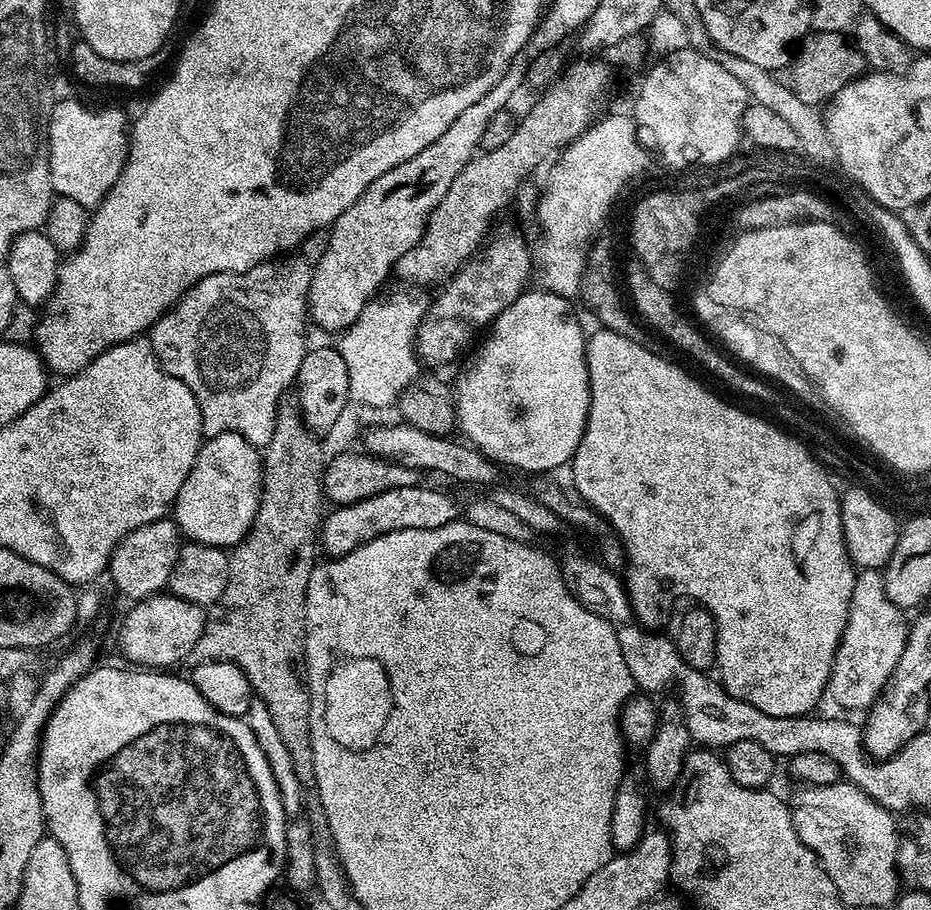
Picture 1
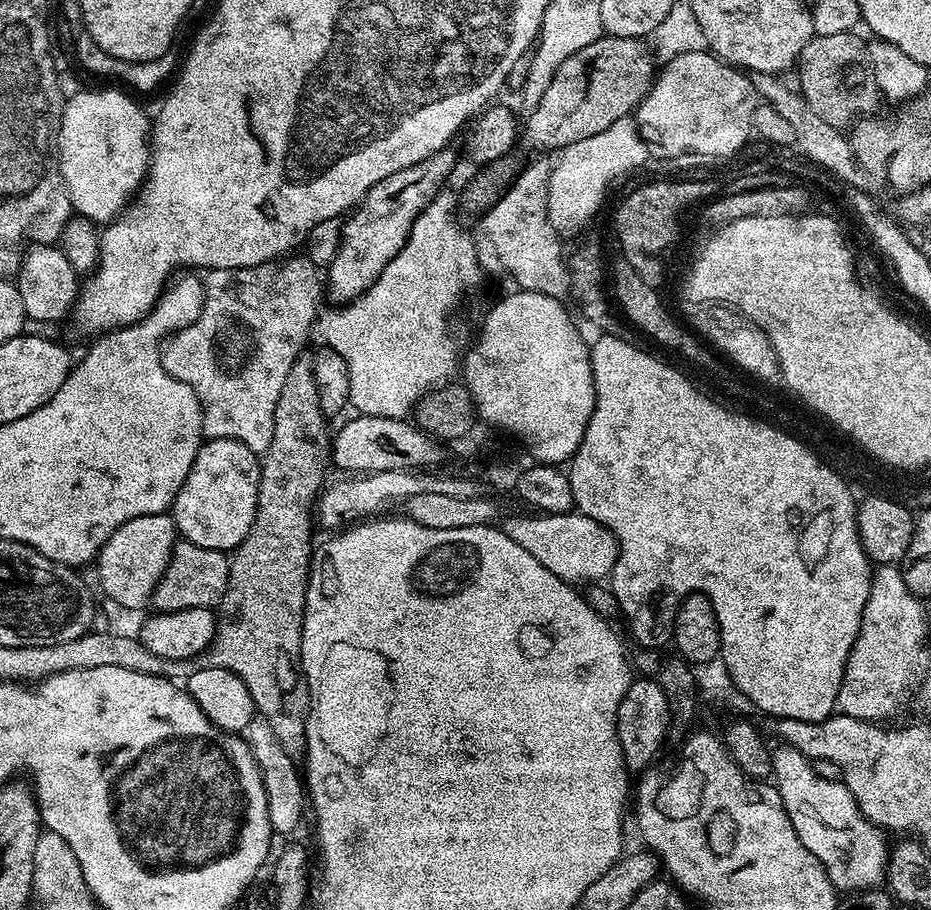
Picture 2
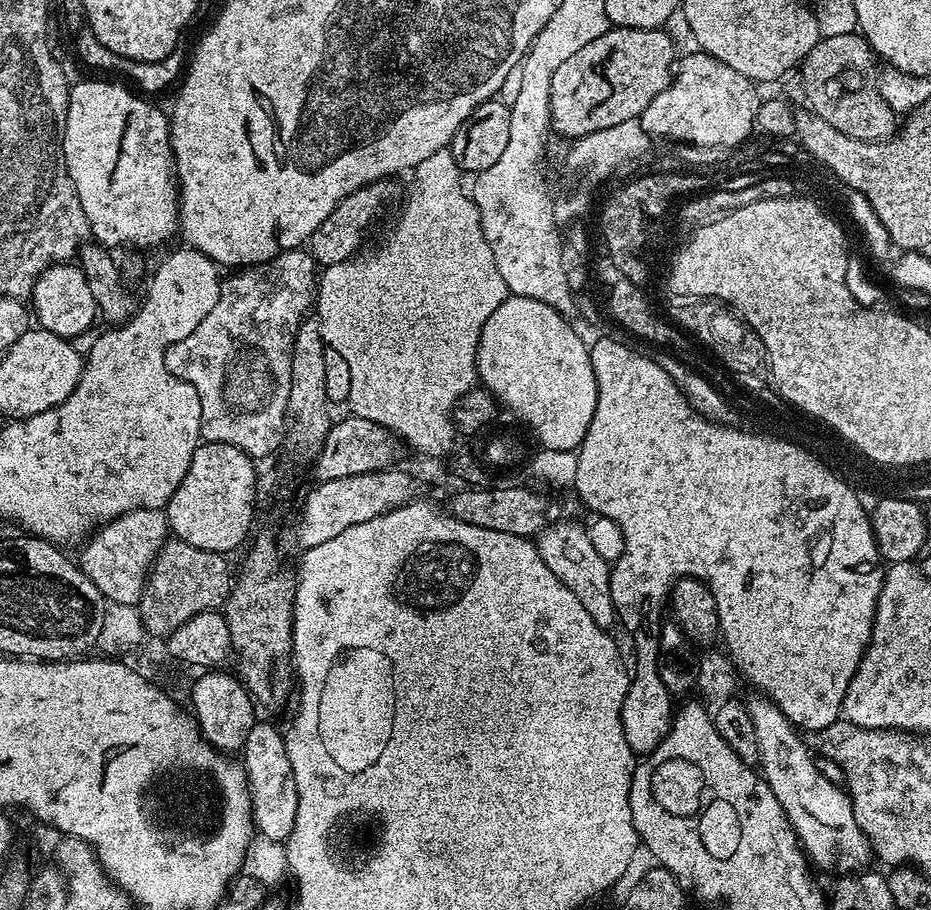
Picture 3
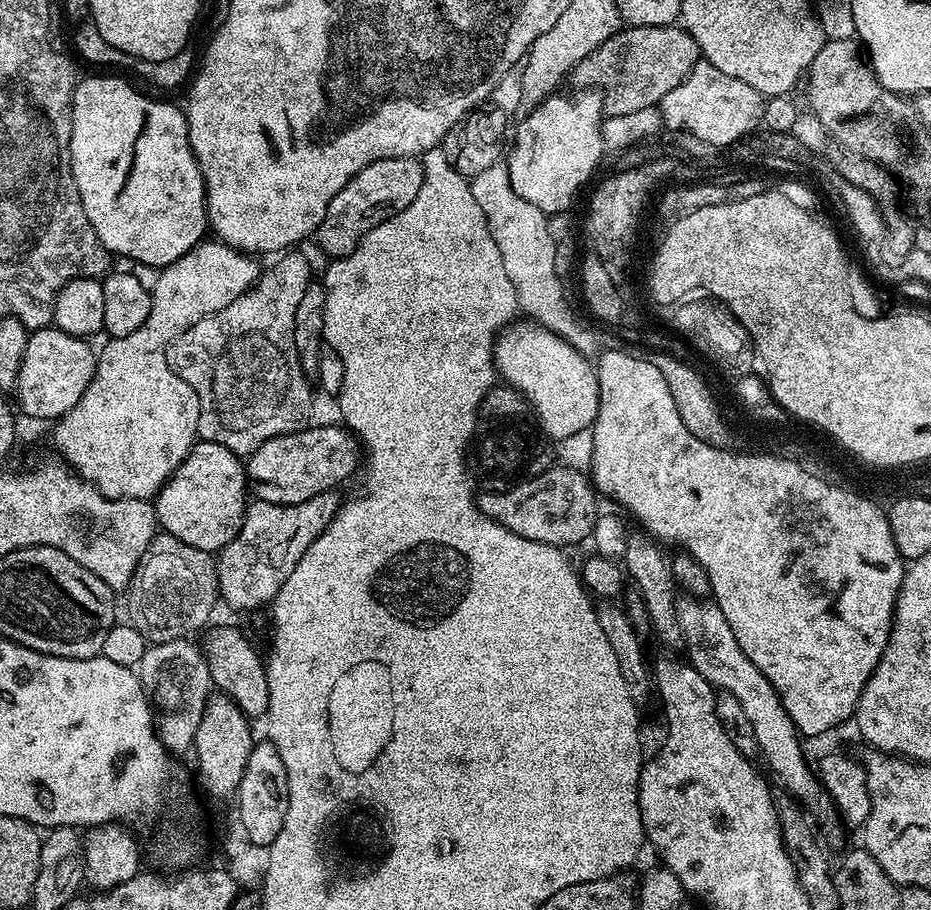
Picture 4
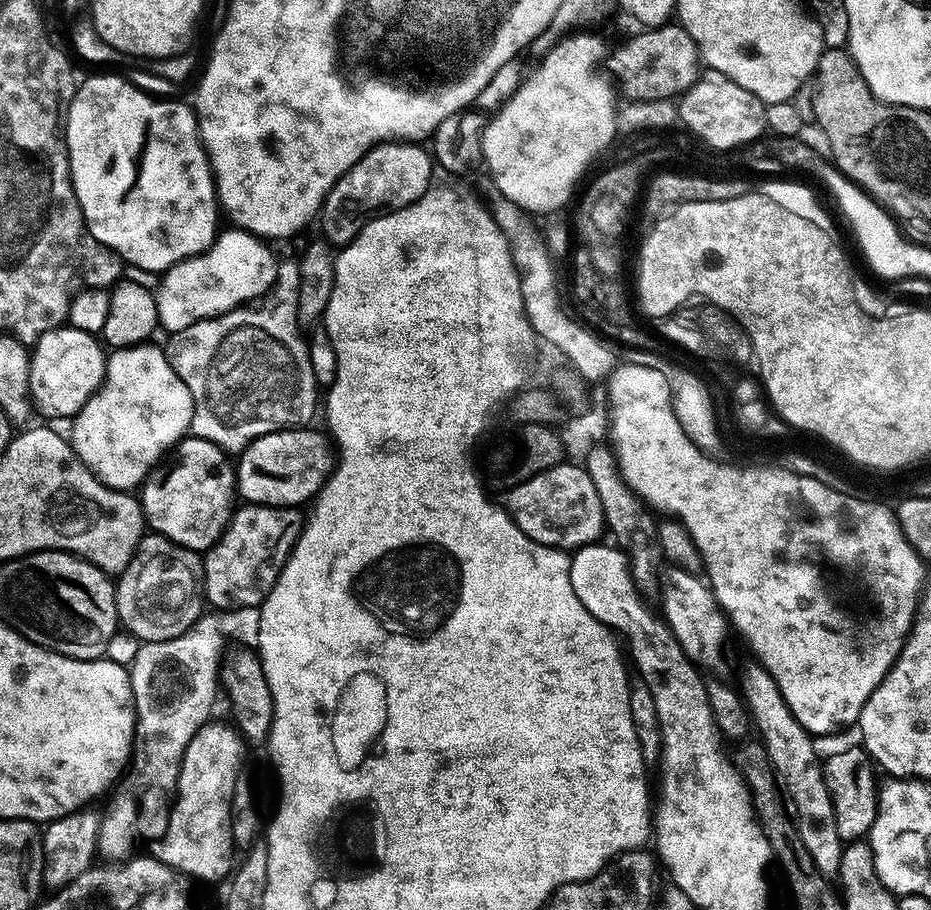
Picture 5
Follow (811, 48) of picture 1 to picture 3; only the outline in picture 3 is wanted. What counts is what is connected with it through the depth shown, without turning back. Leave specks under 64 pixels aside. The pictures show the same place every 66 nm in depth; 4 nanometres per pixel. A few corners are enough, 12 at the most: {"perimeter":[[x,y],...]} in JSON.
{"perimeter":[[859,31],[821,38],[802,65],[807,107],[884,142],[898,116]]}

